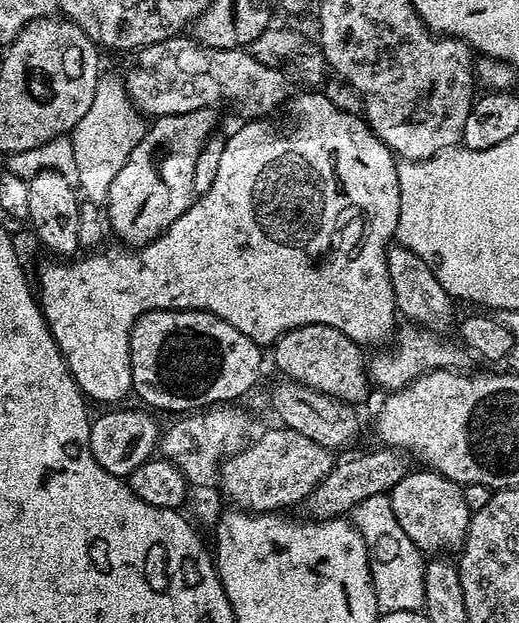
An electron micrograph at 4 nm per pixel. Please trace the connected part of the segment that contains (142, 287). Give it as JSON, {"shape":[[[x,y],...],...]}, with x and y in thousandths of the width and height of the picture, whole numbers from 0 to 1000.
{"shape":[[[597,143],[582,151],[590,152],[568,151],[557,161],[545,191],[528,188],[468,196],[466,205],[451,218],[435,223],[416,291],[408,291],[408,303],[380,315],[364,335],[308,382],[272,398],[264,404],[266,416],[258,416],[260,404],[250,400],[227,400],[235,403],[197,400],[187,406],[168,408],[164,411],[168,416],[150,413],[141,419],[96,419],[104,422],[83,425],[81,437],[73,441],[73,454],[69,448],[81,506],[89,510],[89,520],[94,522],[100,541],[119,563],[127,584],[135,587],[139,605],[148,612],[168,642],[181,645],[183,640],[189,647],[204,647],[197,650],[227,650],[243,632],[247,636],[252,632],[250,530],[258,526],[258,517],[287,499],[405,499],[416,509],[439,515],[439,522],[462,528],[470,541],[499,554],[526,554],[559,530],[611,518],[640,523],[642,528],[667,536],[686,552],[703,554],[707,559],[709,555],[726,559],[761,536],[763,494],[755,477],[755,451],[748,451],[744,400],[761,382],[771,348],[771,297],[763,250],[744,231],[728,225],[703,189],[692,188],[680,178],[647,175],[647,169],[640,169],[640,162],[632,162],[632,156],[618,144]]]}

